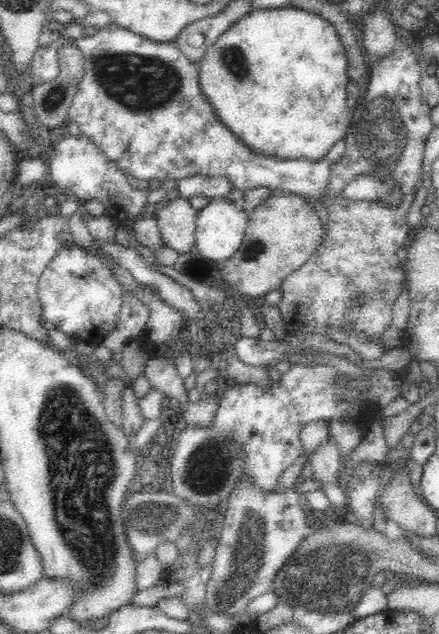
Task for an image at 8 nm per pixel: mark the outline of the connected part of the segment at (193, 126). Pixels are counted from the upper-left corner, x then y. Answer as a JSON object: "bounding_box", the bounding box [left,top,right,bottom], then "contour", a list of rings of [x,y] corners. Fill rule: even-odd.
{"bounding_box":[29,24,330,200],"contour":[[[109,24],[99,29],[97,35],[83,35],[80,39],[66,37],[40,45],[29,70],[31,79],[39,84],[57,77],[60,72],[59,50],[63,44],[79,48],[85,58],[85,73],[77,84],[67,115],[99,151],[119,165],[127,177],[149,182],[154,179],[180,180],[189,175],[222,175],[233,182],[235,189],[244,191],[261,185],[315,200],[325,191],[330,165],[326,158],[315,161],[305,158],[278,159],[277,155],[265,155],[239,140],[239,136],[223,124],[202,92],[199,64],[190,63],[173,42],[152,42],[139,34]]]}

